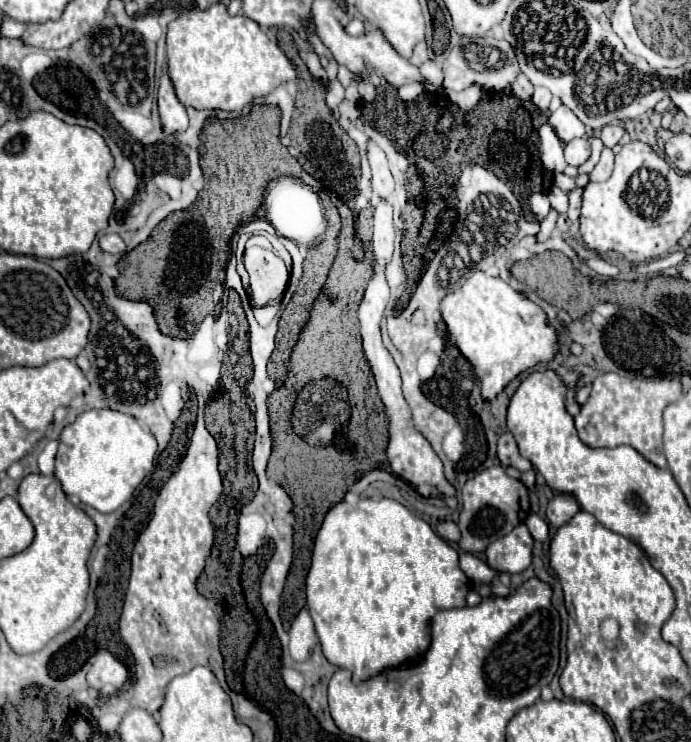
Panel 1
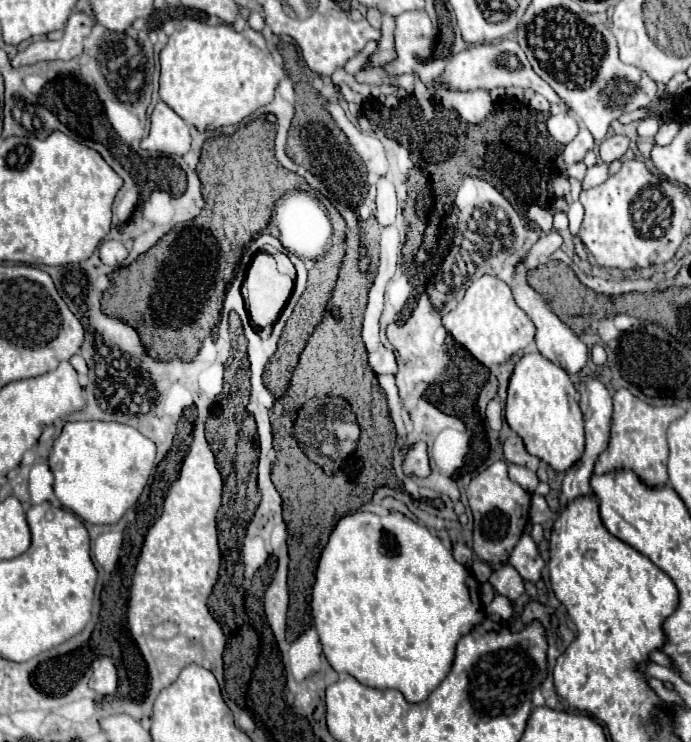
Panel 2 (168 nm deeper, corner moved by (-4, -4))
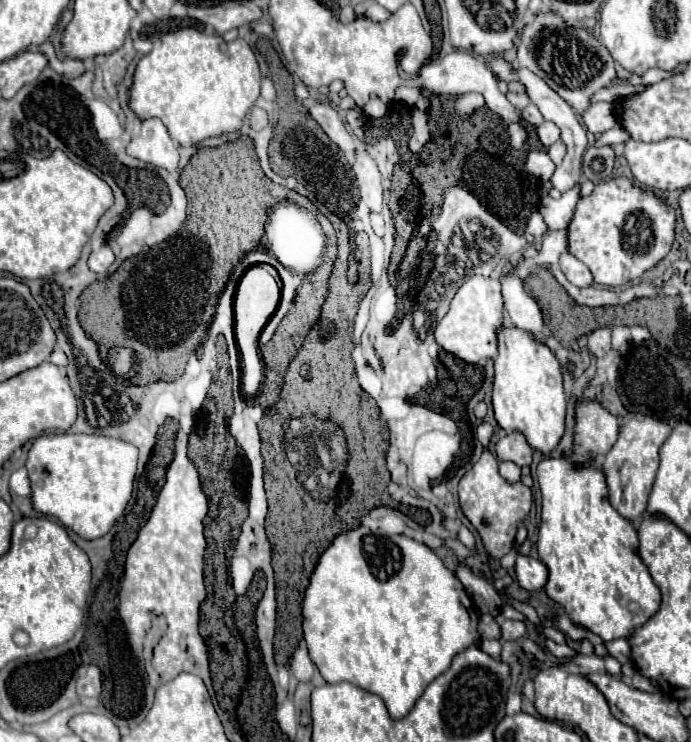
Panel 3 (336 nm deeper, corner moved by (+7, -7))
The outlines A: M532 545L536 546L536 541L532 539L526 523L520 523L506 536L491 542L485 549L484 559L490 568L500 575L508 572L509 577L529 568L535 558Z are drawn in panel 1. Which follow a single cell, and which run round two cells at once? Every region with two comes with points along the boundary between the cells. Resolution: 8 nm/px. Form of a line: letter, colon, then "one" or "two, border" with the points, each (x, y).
A: one

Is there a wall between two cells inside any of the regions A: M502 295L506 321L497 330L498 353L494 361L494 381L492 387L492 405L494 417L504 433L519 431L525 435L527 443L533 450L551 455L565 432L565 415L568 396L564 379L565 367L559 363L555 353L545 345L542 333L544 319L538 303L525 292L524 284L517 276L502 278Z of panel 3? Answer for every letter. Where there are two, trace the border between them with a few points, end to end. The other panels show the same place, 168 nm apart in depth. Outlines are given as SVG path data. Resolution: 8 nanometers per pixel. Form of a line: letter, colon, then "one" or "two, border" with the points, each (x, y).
A: two, border (506, 320), (530, 331), (536, 338), (544, 342)

